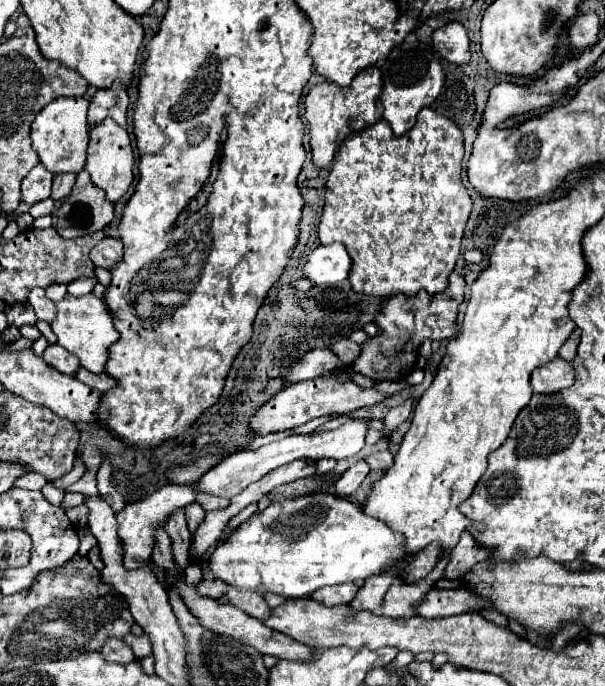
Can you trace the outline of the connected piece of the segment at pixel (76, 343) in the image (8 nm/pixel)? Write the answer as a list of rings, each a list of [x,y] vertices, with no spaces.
[[[66,295],[62,301],[56,303],[58,315],[54,319],[52,331],[58,337],[58,343],[68,349],[72,355],[80,359],[80,365],[92,373],[104,373],[106,359],[108,359],[108,349],[118,341],[120,333],[116,333],[110,311],[106,303],[98,297],[84,295],[84,297],[72,297]]]

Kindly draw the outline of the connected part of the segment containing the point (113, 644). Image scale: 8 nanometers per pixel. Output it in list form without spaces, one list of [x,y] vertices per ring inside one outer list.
[[[110,639],[110,641],[106,641],[106,645],[102,647],[102,651],[100,651],[108,661],[114,661],[114,663],[120,663],[120,665],[128,665],[130,661],[134,661],[136,657],[134,657],[134,653],[132,653],[132,649],[122,641],[122,639]]]

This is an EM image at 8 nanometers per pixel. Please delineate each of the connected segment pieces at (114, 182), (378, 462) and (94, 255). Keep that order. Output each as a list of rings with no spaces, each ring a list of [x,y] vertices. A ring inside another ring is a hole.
[[[106,119],[102,125],[90,129],[88,159],[86,159],[84,169],[90,173],[94,185],[98,185],[106,193],[106,199],[110,199],[110,203],[118,203],[132,187],[134,183],[132,167],[134,167],[134,155],[130,147],[130,137],[116,121]]]
[[[378,451],[364,459],[372,471],[386,471],[392,465],[392,453],[390,451]]]
[[[106,237],[102,239],[92,251],[90,251],[90,259],[96,267],[104,267],[110,269],[114,267],[118,261],[122,261],[124,253],[122,253],[122,241],[114,239],[114,237]]]

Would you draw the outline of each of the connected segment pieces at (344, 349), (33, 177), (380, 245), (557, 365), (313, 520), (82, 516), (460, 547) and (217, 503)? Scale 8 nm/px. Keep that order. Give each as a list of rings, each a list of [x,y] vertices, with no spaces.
[[[342,339],[342,341],[334,343],[330,349],[334,351],[334,355],[338,355],[342,365],[350,365],[354,361],[354,357],[360,355],[360,345],[350,339]]]
[[[40,163],[22,179],[22,197],[20,201],[26,205],[34,205],[38,201],[44,201],[50,197],[52,189],[52,173],[42,167]]]
[[[422,109],[418,113],[418,121],[416,125],[402,137],[394,137],[390,131],[390,125],[382,119],[374,125],[370,125],[368,129],[364,129],[362,133],[356,133],[348,139],[344,139],[344,143],[340,145],[332,167],[330,167],[330,175],[326,181],[326,203],[324,203],[324,211],[322,211],[322,219],[318,225],[318,237],[320,243],[342,243],[352,259],[352,269],[348,275],[348,281],[352,285],[352,289],[356,293],[366,293],[366,295],[374,295],[374,297],[390,297],[396,293],[404,293],[408,297],[414,297],[418,291],[426,289],[428,293],[440,293],[448,287],[448,275],[452,273],[456,259],[460,255],[460,243],[464,237],[464,229],[466,229],[466,221],[470,217],[472,211],[472,201],[470,195],[466,191],[466,187],[462,185],[460,173],[462,173],[462,157],[464,157],[464,143],[462,143],[462,131],[456,127],[456,123],[444,115],[438,115],[434,109]]]
[[[556,357],[550,363],[534,369],[530,383],[532,383],[534,393],[542,393],[542,395],[558,393],[558,391],[574,385],[572,363],[564,361],[562,357]]]
[[[302,495],[288,497],[286,501],[270,503],[264,511],[256,511],[250,519],[242,521],[230,531],[228,539],[216,547],[208,559],[208,569],[214,579],[220,579],[238,589],[252,589],[256,593],[278,593],[282,597],[308,597],[312,591],[338,585],[346,581],[364,581],[370,575],[386,571],[392,565],[402,567],[402,537],[390,531],[382,521],[368,517],[360,507],[352,505],[348,499],[334,495]]]
[[[86,505],[68,507],[68,509],[66,509],[66,515],[68,515],[68,519],[70,519],[74,525],[84,525],[84,527],[88,527],[88,507],[86,507]]]
[[[464,531],[460,541],[458,541],[458,545],[454,547],[454,551],[450,555],[450,563],[446,567],[444,577],[446,579],[458,579],[458,577],[466,575],[478,563],[478,559],[486,557],[486,555],[488,555],[488,551],[480,549],[476,545],[476,541],[472,539],[472,535]]]
[[[198,493],[198,503],[206,509],[206,511],[212,511],[212,509],[224,509],[228,505],[228,499],[220,499],[220,497],[214,497],[210,493]]]

